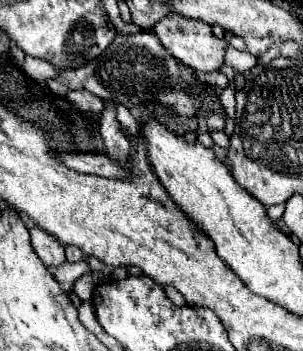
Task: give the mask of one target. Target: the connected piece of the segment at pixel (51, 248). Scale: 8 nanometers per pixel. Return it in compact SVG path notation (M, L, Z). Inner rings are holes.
M39 226L29 228L29 232L31 232L31 244L45 266L59 266L65 262L63 246L49 232L43 232Z

